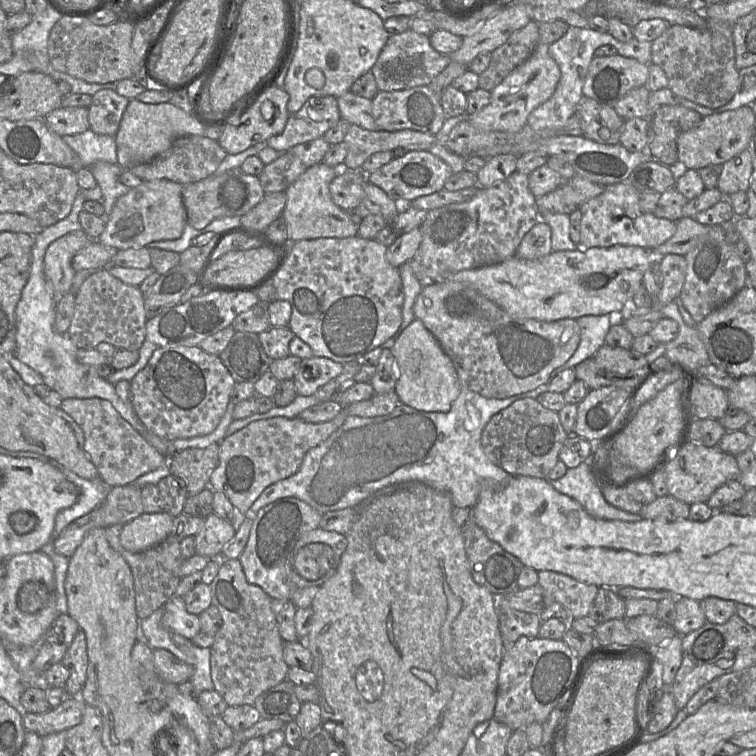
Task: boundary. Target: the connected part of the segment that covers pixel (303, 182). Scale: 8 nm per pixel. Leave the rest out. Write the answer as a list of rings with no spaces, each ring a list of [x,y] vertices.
[[[321,162],[307,167],[304,173],[286,189],[286,205],[282,216],[287,222],[290,243],[307,239],[347,238],[358,235],[358,225],[331,198],[329,186],[337,173],[338,169]]]

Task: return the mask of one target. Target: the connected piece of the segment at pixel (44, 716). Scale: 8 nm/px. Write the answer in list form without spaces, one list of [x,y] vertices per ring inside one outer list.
[[[69,696],[57,707],[51,708],[46,713],[24,712],[24,727],[26,730],[35,732],[41,737],[67,731],[81,722],[85,704],[79,696]]]

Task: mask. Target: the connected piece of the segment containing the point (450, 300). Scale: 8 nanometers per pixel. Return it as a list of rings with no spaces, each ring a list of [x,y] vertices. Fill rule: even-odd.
[[[444,281],[423,286],[415,300],[413,313],[453,362],[461,386],[486,398],[504,399],[548,384],[552,372],[571,358],[580,342],[580,328],[575,319],[547,322],[515,317],[460,282]]]

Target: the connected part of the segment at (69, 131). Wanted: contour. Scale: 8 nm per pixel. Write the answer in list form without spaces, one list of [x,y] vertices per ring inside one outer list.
[[[59,107],[51,111],[44,121],[59,136],[79,134],[90,128],[87,107]]]

